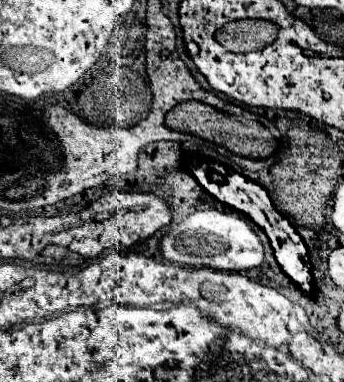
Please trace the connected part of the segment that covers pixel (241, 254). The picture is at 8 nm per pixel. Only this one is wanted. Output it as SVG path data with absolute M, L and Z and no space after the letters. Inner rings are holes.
M216 209L194 211L182 223L174 225L168 235L160 239L160 251L166 261L188 267L210 267L216 271L248 271L264 263L264 247L252 227L236 213L222 213Z

